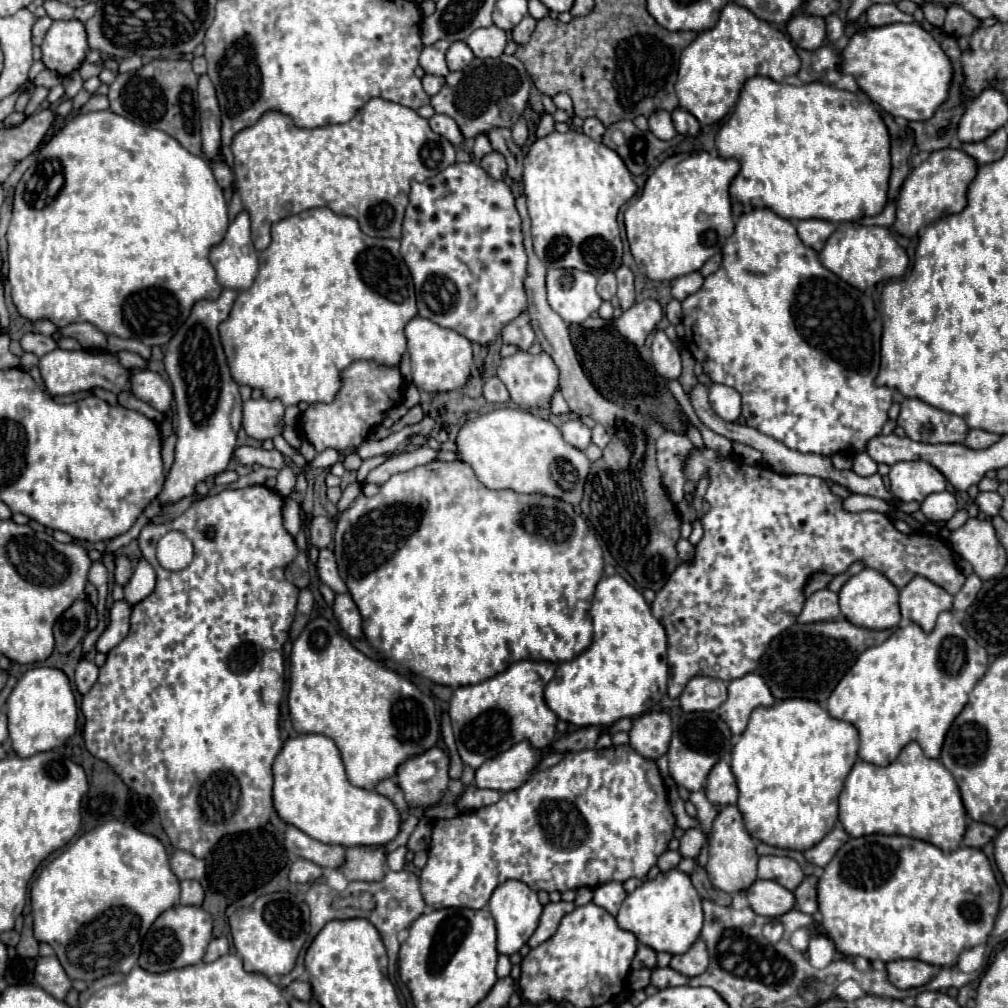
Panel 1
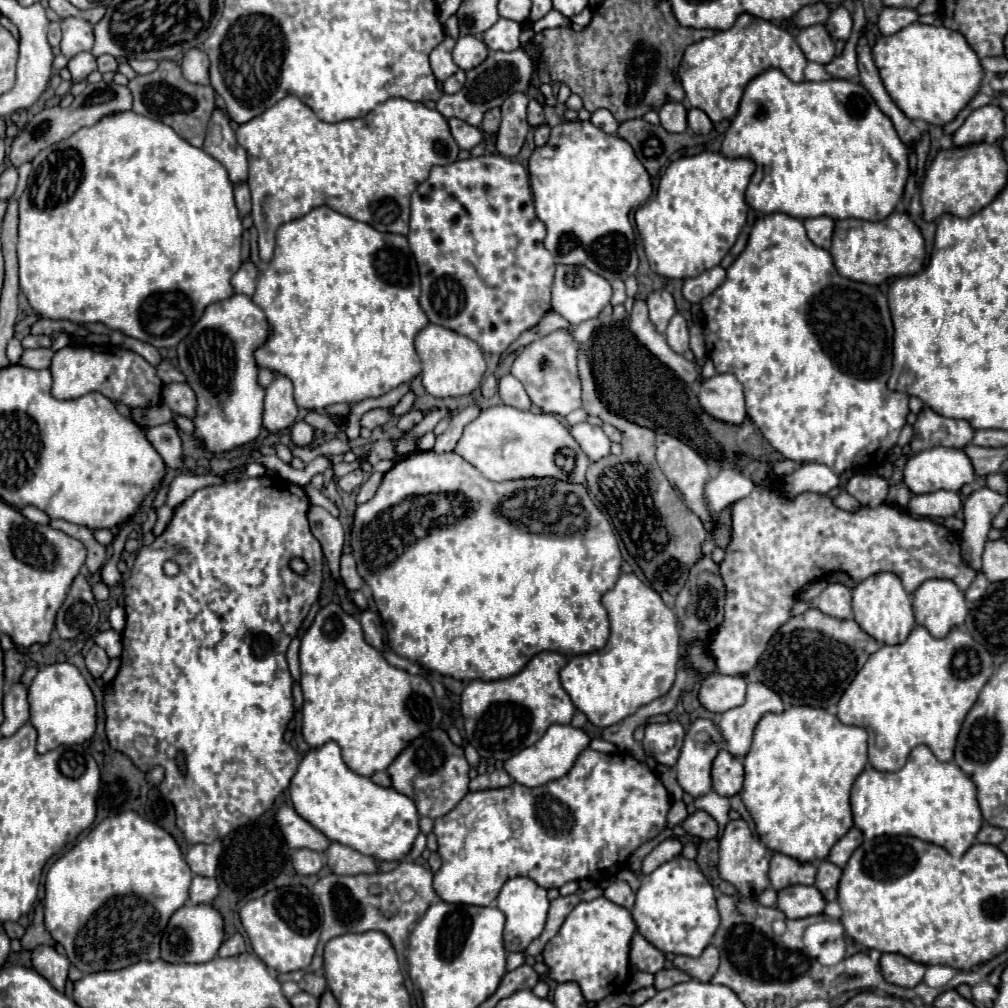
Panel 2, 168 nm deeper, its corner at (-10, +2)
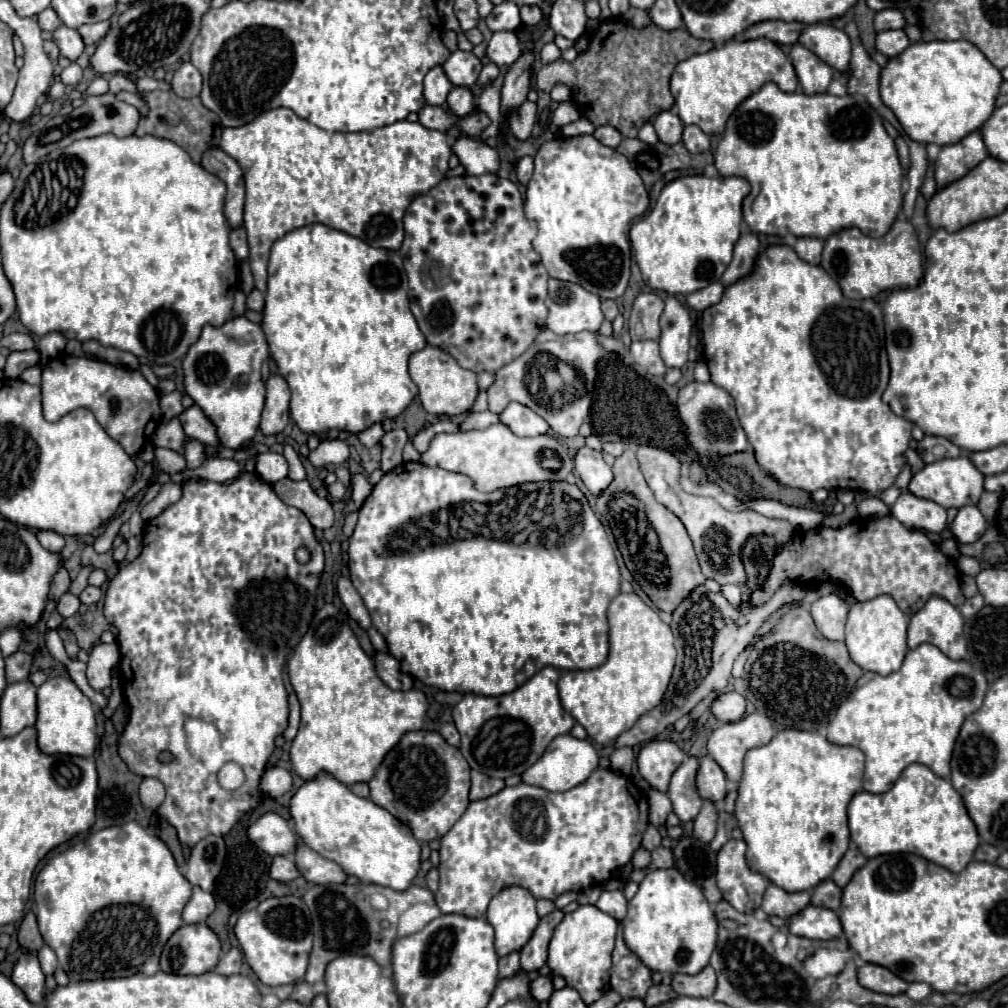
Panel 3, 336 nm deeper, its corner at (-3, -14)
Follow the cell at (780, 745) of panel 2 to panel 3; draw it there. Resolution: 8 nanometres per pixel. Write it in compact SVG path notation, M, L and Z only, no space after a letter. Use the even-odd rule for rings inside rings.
M781 730L765 746L745 754L745 772L737 788L735 818L747 842L747 864L787 892L811 890L827 880L849 846L847 804L861 790L863 752L831 744L819 732Z

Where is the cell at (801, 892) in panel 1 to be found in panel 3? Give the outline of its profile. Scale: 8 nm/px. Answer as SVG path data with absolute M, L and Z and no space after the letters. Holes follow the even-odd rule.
M827 878L811 890L811 902L815 906L823 906L823 908L837 912L841 904L841 888L833 880Z

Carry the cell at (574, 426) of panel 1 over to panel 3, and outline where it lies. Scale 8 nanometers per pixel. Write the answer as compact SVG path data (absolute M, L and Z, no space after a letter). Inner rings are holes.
M581 446L575 452L575 472L577 476L583 480L583 484L593 492L599 494L601 490L605 490L611 480L613 480L613 472L611 468L605 464L603 460L603 452L599 450L591 450L587 446Z

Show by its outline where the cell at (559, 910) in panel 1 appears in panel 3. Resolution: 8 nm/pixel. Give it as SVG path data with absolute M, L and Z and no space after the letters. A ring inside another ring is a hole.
M553 910L549 916L541 918L539 926L535 928L531 940L521 948L521 968L525 972L533 972L533 970L539 970L545 960L547 960L547 946L549 946L549 940L553 936L553 930L555 926L563 920L563 912L561 910Z

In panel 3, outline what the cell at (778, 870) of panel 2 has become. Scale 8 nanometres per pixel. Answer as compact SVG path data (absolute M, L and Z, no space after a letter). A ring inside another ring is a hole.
M769 884L763 896L763 910L765 914L775 914L781 918L789 918L791 914L803 910L809 904L809 892L787 892L775 884Z

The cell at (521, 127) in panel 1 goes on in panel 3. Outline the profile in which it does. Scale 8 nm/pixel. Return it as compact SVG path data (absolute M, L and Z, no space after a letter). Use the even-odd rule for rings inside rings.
M525 102L521 108L517 108L511 116L509 116L509 132L517 138L517 140L527 140L533 132L535 126L535 104L533 102Z

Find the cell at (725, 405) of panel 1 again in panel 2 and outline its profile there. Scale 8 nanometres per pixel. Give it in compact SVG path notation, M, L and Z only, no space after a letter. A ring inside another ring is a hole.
M732 374L704 378L698 386L698 400L706 414L728 424L742 424L746 418L742 384Z

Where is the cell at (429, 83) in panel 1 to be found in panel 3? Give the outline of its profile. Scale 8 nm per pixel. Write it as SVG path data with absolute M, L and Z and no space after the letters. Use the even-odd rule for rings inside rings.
M455 86L447 96L447 106L457 116L467 116L469 112L473 112L473 108L475 108L473 104L475 104L475 98L473 98L473 92L469 88Z

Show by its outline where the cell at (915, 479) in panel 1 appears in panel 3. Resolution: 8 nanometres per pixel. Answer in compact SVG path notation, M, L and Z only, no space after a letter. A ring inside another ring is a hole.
M959 456L959 458L945 458L933 464L925 464L919 472L913 474L911 482L909 482L909 492L917 498L923 500L933 500L937 504L941 504L943 508L961 508L967 504L977 504L979 496L983 494L983 474L971 464L971 460L967 456Z

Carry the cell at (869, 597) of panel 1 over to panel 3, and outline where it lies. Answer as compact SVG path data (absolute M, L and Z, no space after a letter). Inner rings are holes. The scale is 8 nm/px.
M875 596L873 600L855 602L849 608L845 626L845 644L849 648L849 656L863 670L871 670L883 676L899 670L907 654L907 624L909 618L897 608L891 596Z

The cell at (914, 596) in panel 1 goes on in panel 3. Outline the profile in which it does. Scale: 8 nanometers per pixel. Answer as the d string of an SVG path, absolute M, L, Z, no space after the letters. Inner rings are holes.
M931 596L925 608L915 612L909 620L909 648L917 648L923 642L937 646L953 660L961 660L965 654L963 618L959 610L947 600L941 600L941 596Z

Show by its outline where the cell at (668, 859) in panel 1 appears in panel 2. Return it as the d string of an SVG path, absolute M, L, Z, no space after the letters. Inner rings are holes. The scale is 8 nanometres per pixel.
M666 838L664 842L660 842L644 860L642 860L642 874L648 874L652 870L656 870L660 864L676 858L682 852L682 844L678 838Z

